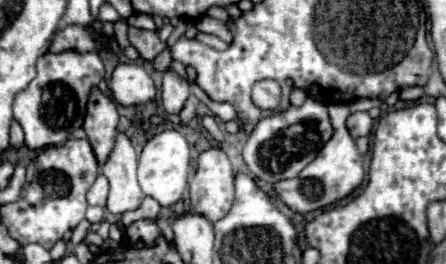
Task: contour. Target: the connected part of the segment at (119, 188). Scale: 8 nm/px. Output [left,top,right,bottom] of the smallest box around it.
[102,132,144,214]

